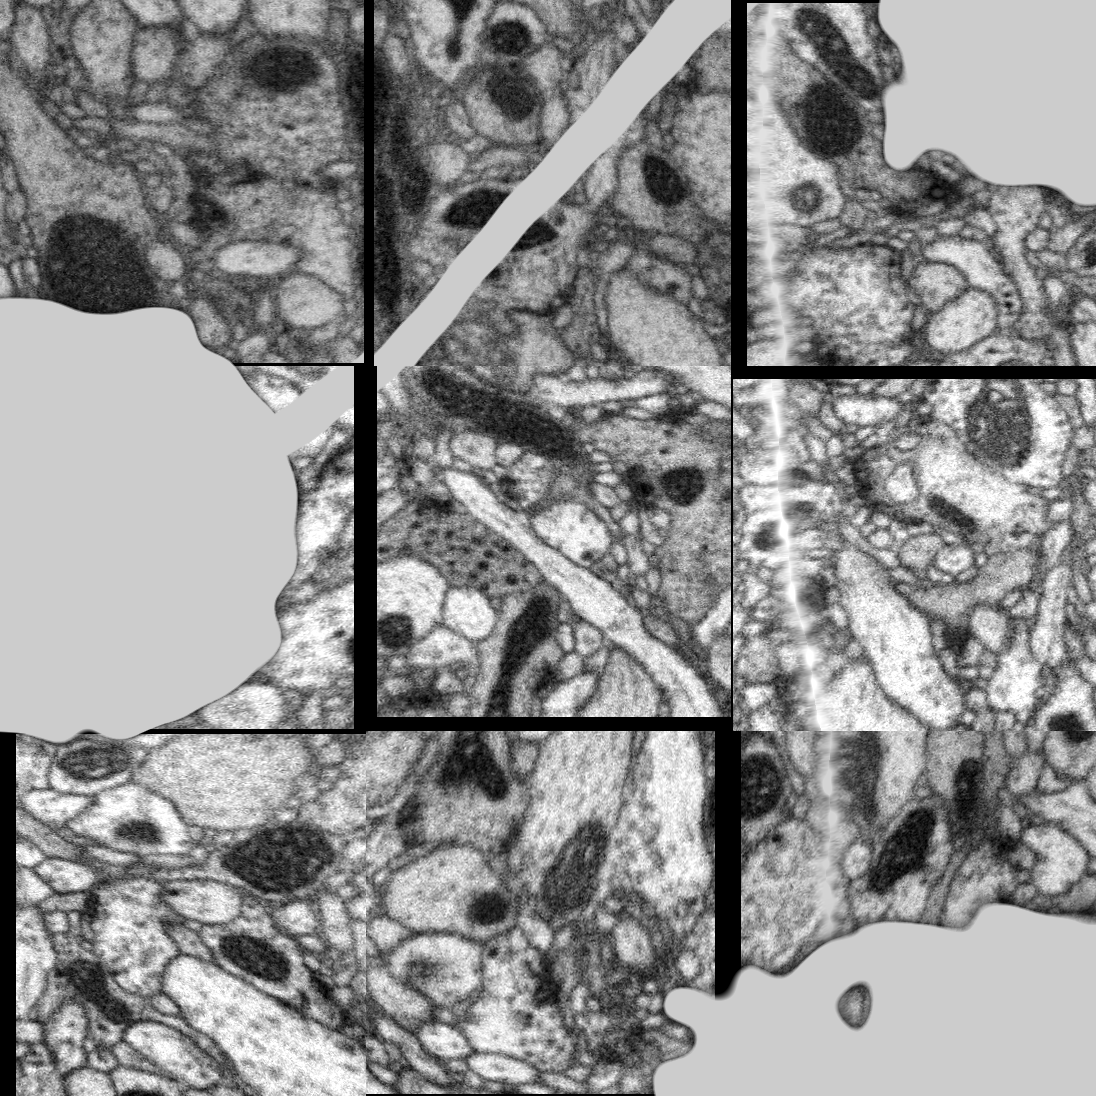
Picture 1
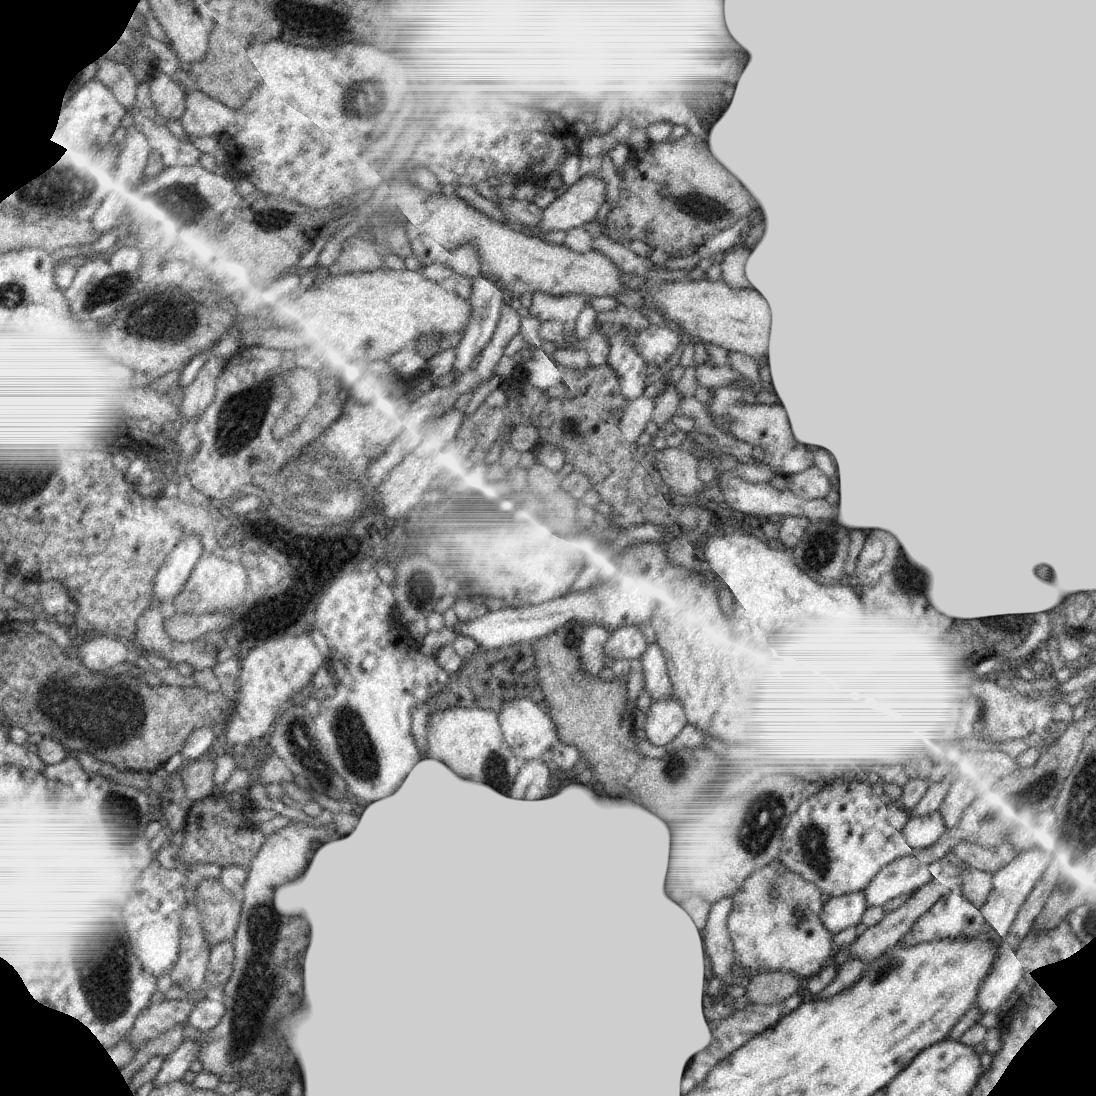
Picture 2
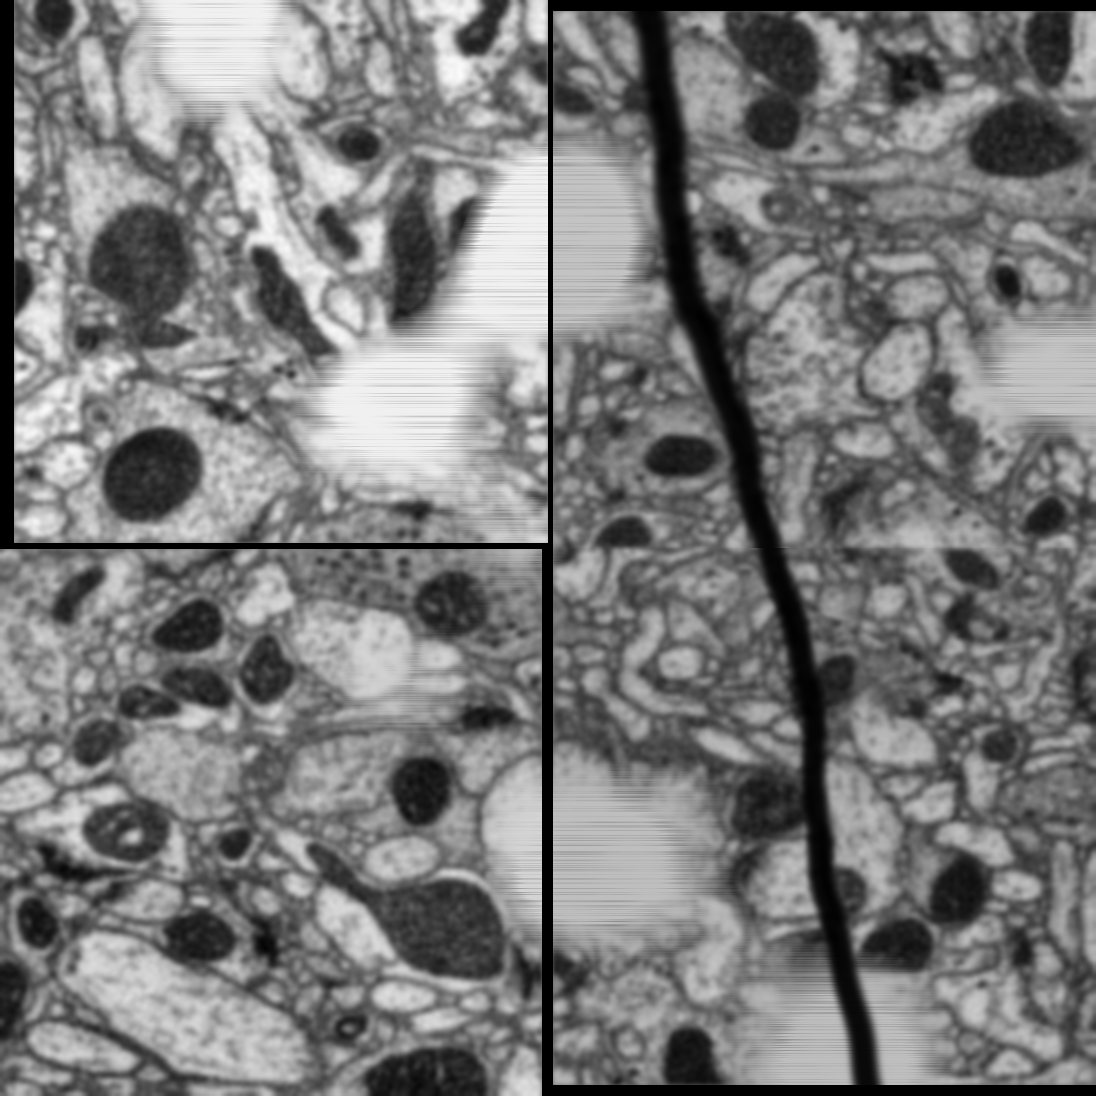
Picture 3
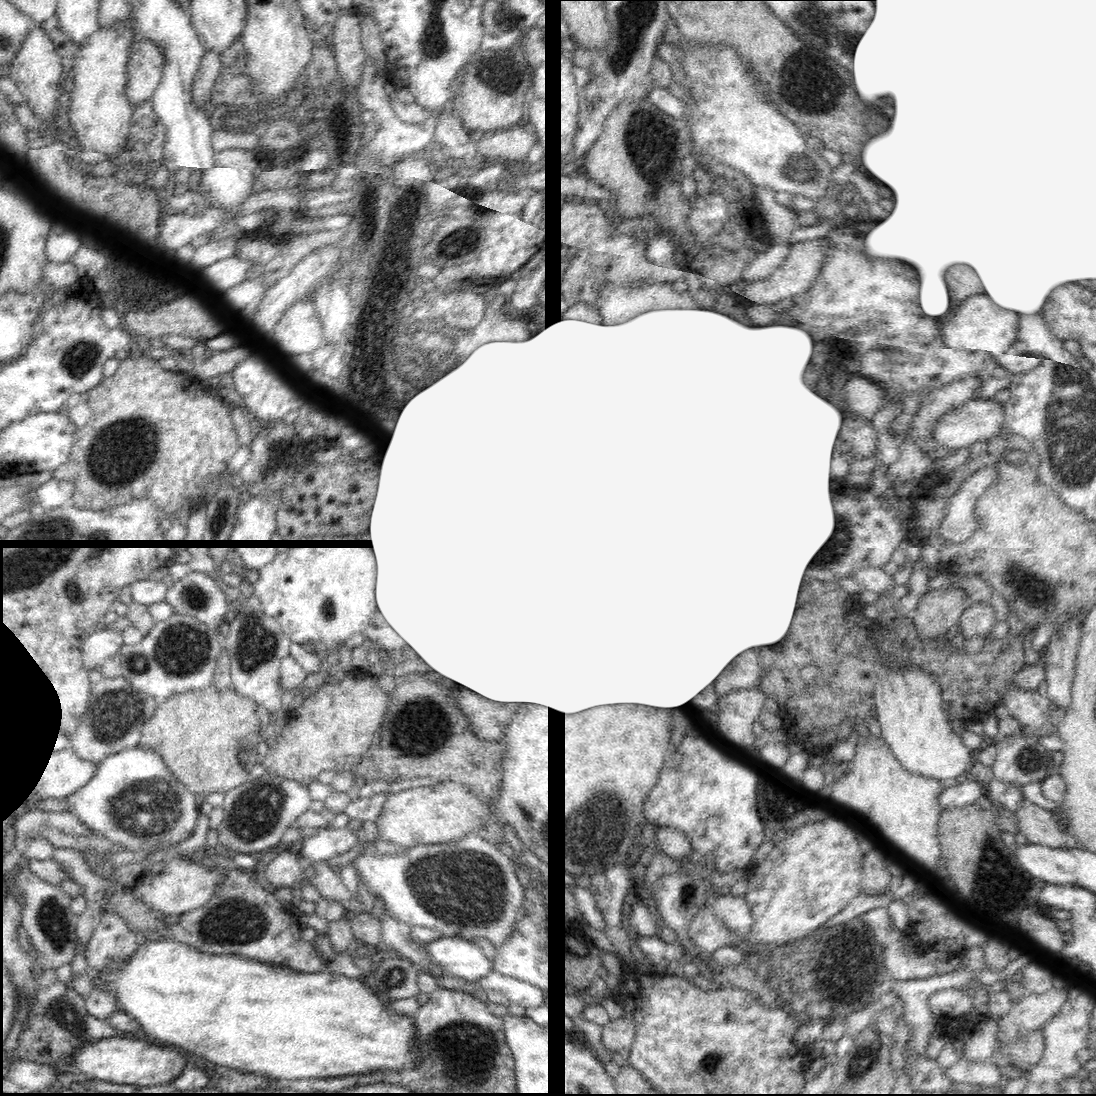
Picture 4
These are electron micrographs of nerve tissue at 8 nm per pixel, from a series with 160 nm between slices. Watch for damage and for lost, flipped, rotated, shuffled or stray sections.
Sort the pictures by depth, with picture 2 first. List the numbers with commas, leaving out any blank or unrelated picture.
2, 1, 4, 3

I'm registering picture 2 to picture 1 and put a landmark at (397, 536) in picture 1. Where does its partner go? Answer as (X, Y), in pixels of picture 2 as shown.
(440, 717)

